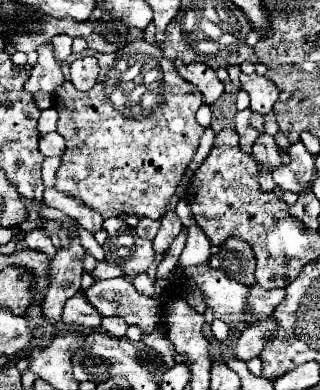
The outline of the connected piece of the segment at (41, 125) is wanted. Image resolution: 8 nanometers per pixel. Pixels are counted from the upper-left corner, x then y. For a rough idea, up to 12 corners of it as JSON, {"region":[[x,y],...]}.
{"region":[[42,110],[38,132],[44,136],[56,128],[58,112]]}

